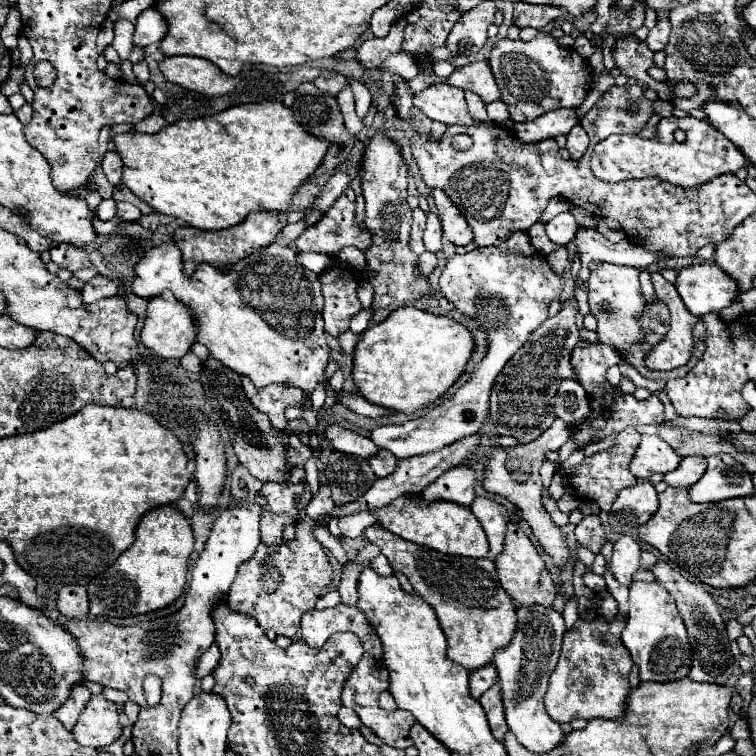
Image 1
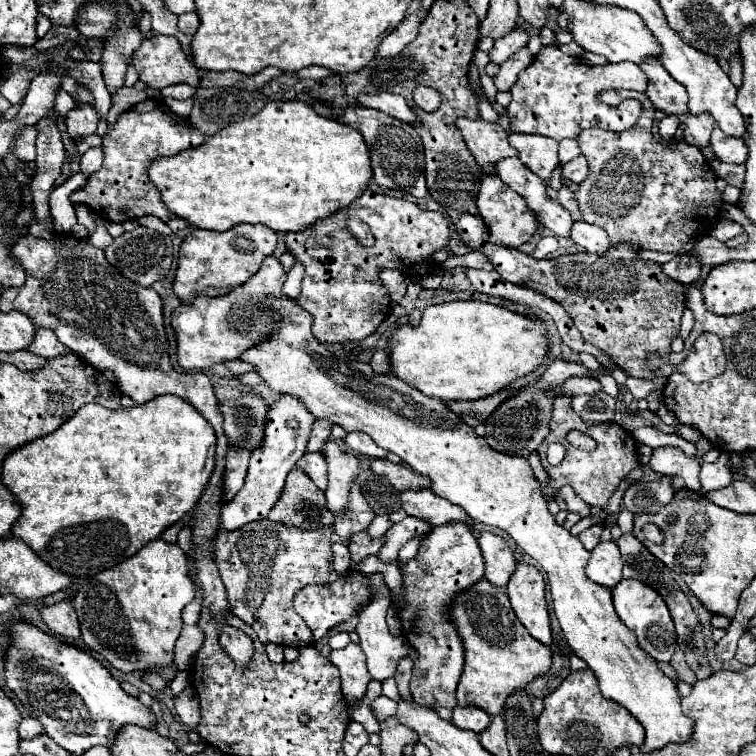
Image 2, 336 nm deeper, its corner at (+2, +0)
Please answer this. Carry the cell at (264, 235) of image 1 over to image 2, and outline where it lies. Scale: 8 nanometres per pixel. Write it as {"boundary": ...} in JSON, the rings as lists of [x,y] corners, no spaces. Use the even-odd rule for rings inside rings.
{"boundary":[[[243,223],[223,233],[193,229],[179,247],[179,265],[173,279],[173,291],[183,303],[191,303],[201,293],[225,295],[255,275],[263,259],[275,251],[275,245],[277,233],[263,225]]]}

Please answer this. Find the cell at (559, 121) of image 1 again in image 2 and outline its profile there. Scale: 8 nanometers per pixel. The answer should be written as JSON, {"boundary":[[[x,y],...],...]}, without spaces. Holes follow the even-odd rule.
{"boundary":[[[509,133],[509,145],[519,151],[519,159],[525,167],[529,167],[543,181],[549,181],[553,169],[557,167],[557,147],[559,141],[537,135]]]}

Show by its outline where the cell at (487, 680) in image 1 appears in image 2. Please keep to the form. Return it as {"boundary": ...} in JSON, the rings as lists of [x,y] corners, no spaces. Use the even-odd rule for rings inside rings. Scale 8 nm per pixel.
{"boundary":[[[457,705],[453,709],[453,719],[451,721],[459,729],[471,729],[475,733],[481,733],[491,723],[491,717],[483,709],[477,709],[477,705],[465,705],[465,707]]]}

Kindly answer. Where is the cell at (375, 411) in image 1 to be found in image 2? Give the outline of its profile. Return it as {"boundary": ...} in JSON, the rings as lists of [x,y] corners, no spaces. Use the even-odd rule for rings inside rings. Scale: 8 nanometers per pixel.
{"boundary":[[[285,295],[265,297],[265,299],[269,301],[273,313],[281,317],[281,321],[275,323],[273,333],[265,341],[247,349],[239,359],[255,367],[253,371],[261,375],[263,383],[271,391],[279,395],[297,397],[297,401],[301,401],[309,409],[309,413],[313,413],[317,419],[329,419],[331,423],[341,425],[345,431],[367,433],[377,445],[399,455],[415,473],[429,477],[431,481],[429,489],[433,493],[463,507],[471,519],[507,531],[513,537],[513,541],[527,555],[531,555],[541,565],[541,569],[547,573],[551,595],[553,595],[553,611],[559,619],[559,625],[563,629],[563,635],[571,651],[579,655],[589,665],[589,669],[595,673],[601,693],[607,699],[613,699],[615,703],[623,705],[643,725],[645,741],[639,749],[643,753],[649,753],[673,741],[687,741],[693,731],[693,721],[685,717],[681,711],[675,683],[657,669],[657,661],[651,655],[639,649],[635,635],[617,617],[613,609],[613,601],[611,601],[611,589],[605,589],[589,581],[589,577],[585,575],[589,551],[585,551],[581,541],[573,537],[563,525],[557,525],[555,517],[547,509],[547,501],[541,493],[541,483],[535,479],[529,461],[499,453],[493,447],[489,447],[485,437],[475,435],[473,427],[463,423],[461,417],[455,415],[441,399],[431,399],[423,393],[417,393],[417,389],[409,387],[407,383],[397,379],[393,373],[391,375],[373,373],[373,369],[367,363],[361,363],[349,357],[339,357],[333,351],[329,351],[321,341],[313,337],[311,333],[313,317],[297,301]]]}

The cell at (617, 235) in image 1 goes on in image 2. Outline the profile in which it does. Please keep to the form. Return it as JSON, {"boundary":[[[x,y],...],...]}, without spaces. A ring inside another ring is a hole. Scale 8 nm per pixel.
{"boundary":[[[563,186],[560,189],[558,192],[558,201],[563,207],[565,207],[565,209],[569,211],[574,221],[580,221],[583,219],[578,208],[578,202],[568,187]]]}

